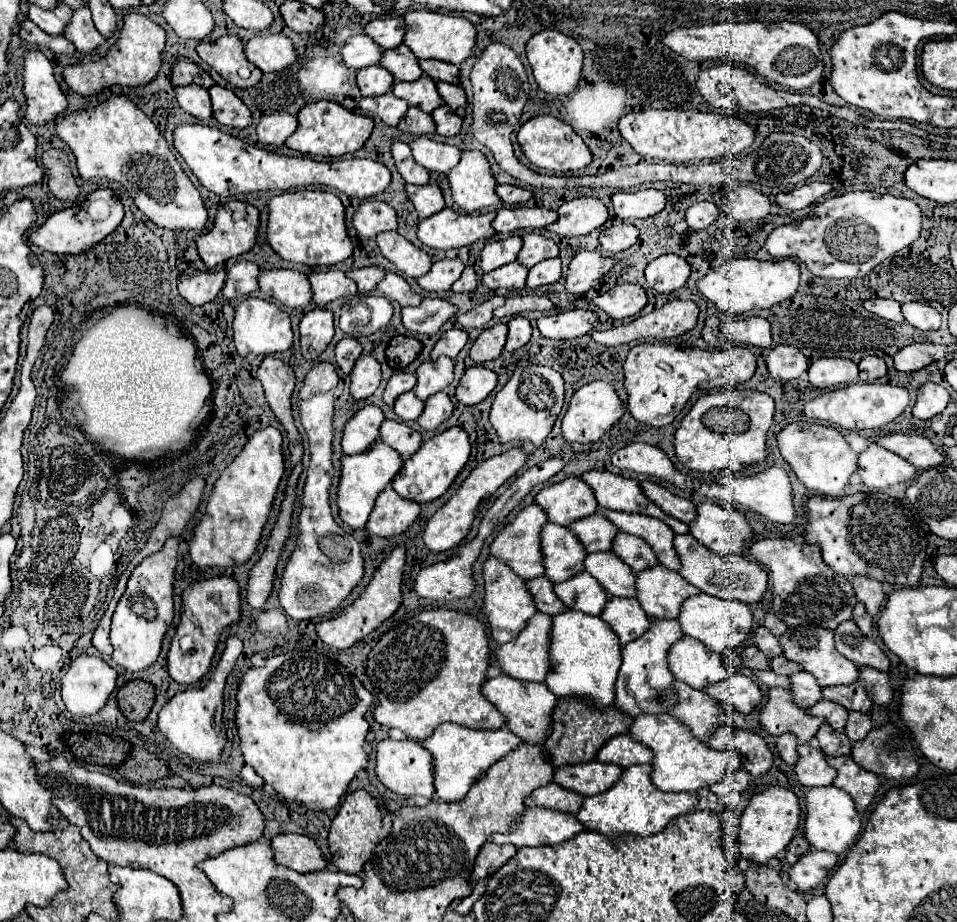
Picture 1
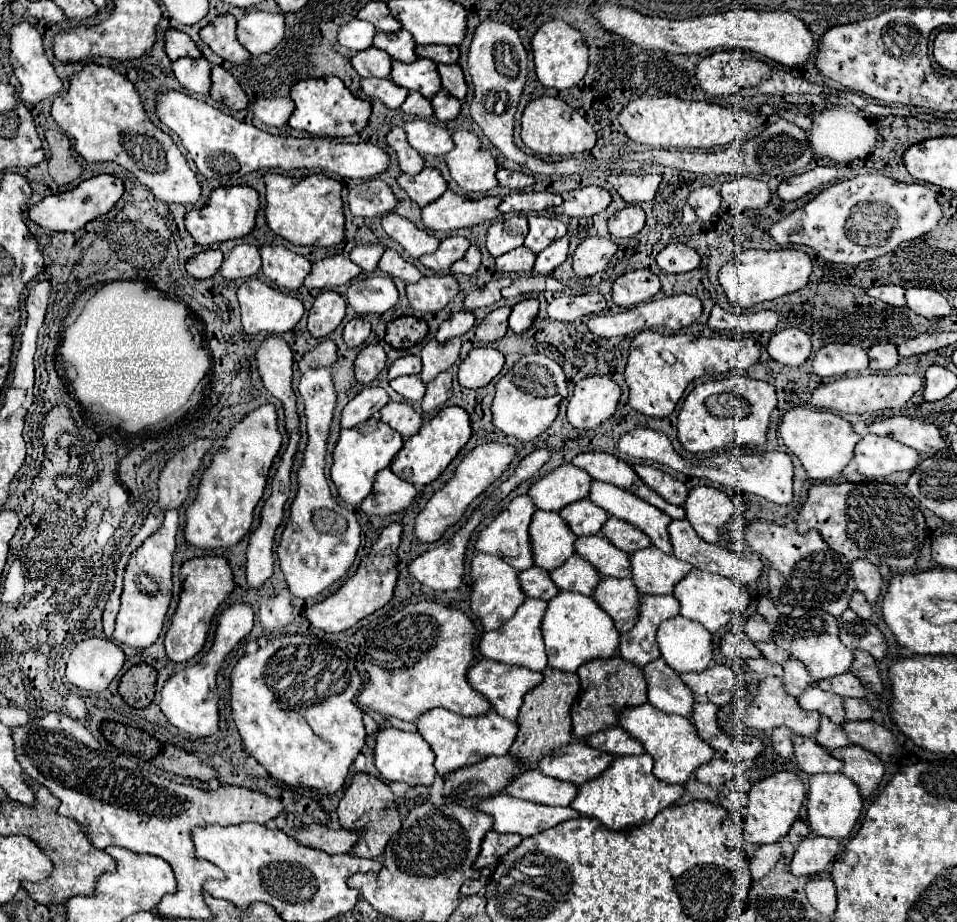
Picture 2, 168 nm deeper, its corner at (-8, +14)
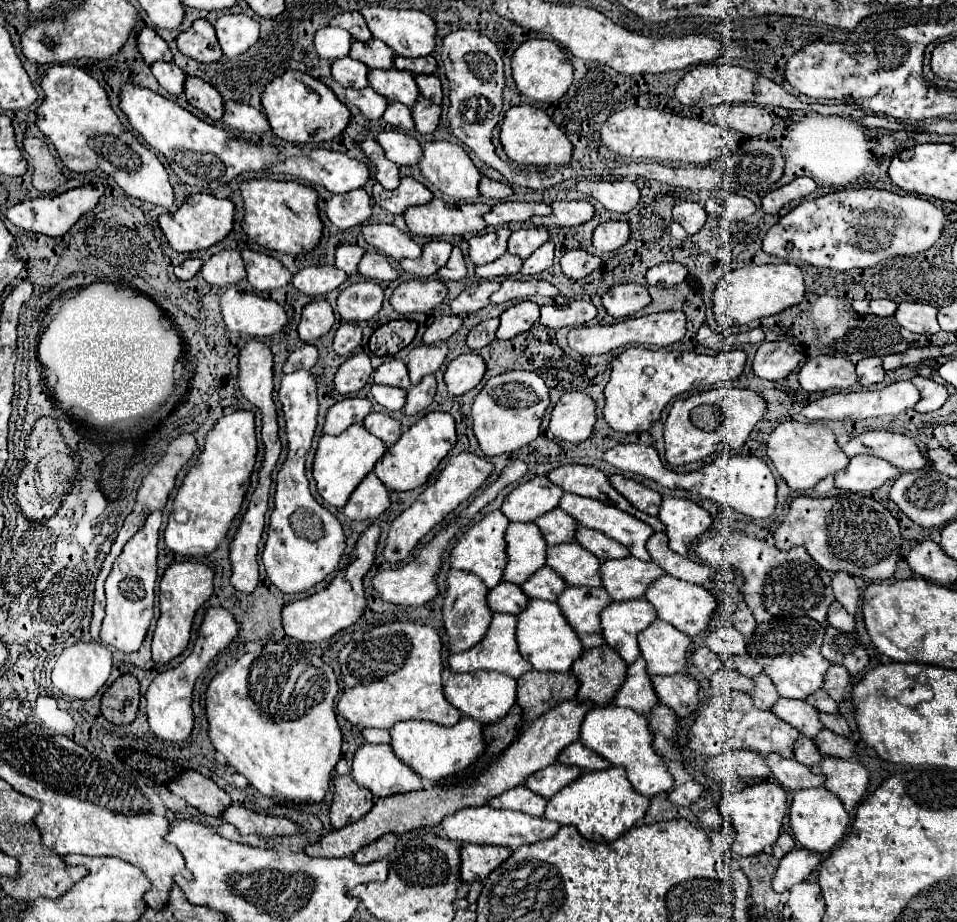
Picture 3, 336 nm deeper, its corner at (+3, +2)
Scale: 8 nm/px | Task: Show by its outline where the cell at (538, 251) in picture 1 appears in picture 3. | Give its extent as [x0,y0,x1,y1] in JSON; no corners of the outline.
[508,227,548,259]

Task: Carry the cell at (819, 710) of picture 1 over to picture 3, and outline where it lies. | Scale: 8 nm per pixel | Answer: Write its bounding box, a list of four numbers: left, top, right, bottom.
[770,699,822,739]

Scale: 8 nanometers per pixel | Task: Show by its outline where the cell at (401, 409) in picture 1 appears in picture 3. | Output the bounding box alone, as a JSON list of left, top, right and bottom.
[370,383,406,411]

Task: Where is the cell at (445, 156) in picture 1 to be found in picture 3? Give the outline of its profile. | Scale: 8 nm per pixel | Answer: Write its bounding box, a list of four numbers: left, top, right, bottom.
[376,131,422,165]

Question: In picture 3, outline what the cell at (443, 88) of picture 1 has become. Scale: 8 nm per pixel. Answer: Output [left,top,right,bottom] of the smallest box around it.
[414,75,442,105]

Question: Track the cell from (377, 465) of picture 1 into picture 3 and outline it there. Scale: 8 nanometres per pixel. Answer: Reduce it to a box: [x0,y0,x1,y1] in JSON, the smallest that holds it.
[314,425,386,507]

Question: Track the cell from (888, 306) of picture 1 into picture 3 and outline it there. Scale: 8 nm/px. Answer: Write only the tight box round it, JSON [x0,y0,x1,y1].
[852,299,898,317]

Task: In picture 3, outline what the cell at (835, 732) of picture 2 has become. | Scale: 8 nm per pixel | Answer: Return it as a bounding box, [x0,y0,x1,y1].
[794,735,822,767]

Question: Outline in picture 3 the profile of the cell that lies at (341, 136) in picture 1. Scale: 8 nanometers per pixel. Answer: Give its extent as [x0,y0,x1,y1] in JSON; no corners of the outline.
[262,71,350,143]

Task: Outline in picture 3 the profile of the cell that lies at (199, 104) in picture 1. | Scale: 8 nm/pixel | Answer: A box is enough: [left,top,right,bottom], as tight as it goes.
[150,61,186,95]

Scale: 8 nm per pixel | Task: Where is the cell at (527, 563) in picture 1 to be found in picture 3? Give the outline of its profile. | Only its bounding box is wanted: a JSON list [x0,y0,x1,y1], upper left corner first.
[450,511,510,589]

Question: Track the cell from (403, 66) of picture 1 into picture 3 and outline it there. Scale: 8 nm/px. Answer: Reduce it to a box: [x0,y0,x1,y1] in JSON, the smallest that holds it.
[350,39,394,69]

